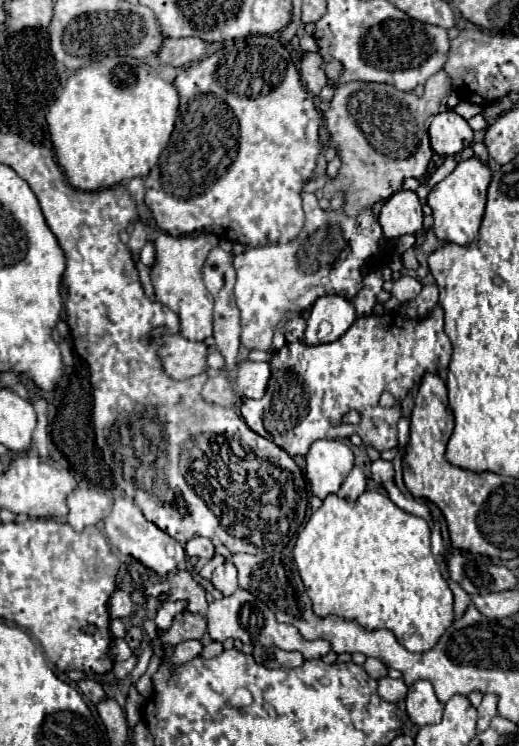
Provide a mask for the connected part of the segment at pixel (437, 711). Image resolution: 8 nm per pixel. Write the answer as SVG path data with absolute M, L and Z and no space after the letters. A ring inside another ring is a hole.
M417 680L409 686L407 714L417 726L437 724L443 716L443 704L437 700L433 686L427 680Z

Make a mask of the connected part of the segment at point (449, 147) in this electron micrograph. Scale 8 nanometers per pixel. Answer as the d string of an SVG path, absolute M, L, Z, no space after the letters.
M447 110L433 118L429 126L431 136L431 148L441 156L459 154L465 146L473 142L473 130L467 124L465 118L461 118L457 112Z

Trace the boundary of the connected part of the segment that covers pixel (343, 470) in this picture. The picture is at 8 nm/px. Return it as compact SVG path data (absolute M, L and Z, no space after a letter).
M315 440L305 456L305 472L309 478L311 492L317 498L335 494L353 468L353 452L343 440Z

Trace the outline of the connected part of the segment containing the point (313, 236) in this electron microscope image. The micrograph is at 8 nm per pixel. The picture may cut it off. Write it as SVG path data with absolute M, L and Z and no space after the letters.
M301 192L305 206L305 228L289 244L245 250L233 258L237 272L235 302L241 312L241 344L245 348L269 350L273 332L287 310L301 312L317 298L339 294L353 298L363 286L365 264L387 248L387 240L371 210L349 218L341 210L321 210L315 194Z

